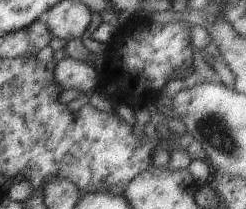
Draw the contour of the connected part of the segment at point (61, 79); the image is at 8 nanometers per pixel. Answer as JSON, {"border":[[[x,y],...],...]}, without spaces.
{"border":[[[66,56],[62,61],[56,62],[54,70],[55,80],[64,90],[74,88],[85,94],[94,88],[96,76],[94,67],[86,61],[79,61]]]}

